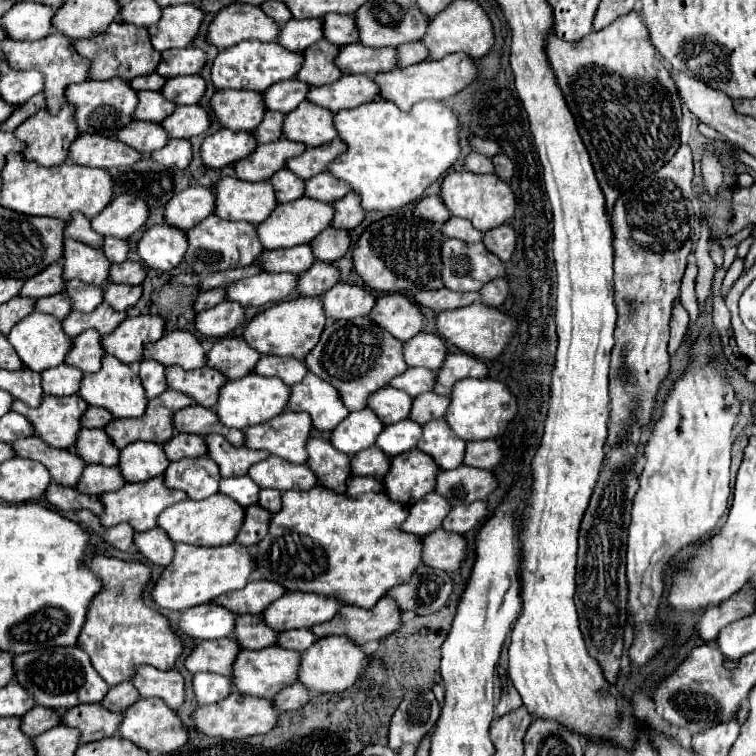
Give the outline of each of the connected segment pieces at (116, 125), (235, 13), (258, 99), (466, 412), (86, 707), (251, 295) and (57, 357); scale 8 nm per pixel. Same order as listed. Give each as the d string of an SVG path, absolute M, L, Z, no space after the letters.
M114 78L114 80L86 80L80 84L70 84L66 90L68 104L76 106L76 122L80 132L100 134L100 136L114 136L120 128L134 120L134 110L138 104L138 94L134 88L128 86L128 80Z
M234 2L218 12L208 30L208 42L220 50L230 48L242 40L274 42L280 34L280 26L262 12L260 6Z
M220 90L212 98L212 110L220 124L230 130L254 130L266 112L262 92Z
M468 378L456 382L452 392L452 402L446 412L446 420L456 436L470 442L470 440L486 440L502 436L508 424L514 420L516 412L518 412L518 400L504 382L492 378L482 378L482 380Z
M78 704L64 712L62 724L80 730L82 742L88 744L118 734L122 712L110 712L102 704Z
M264 272L228 286L226 298L240 302L242 306L266 306L286 300L296 290L296 286L298 286L298 274Z
M32 312L20 320L10 330L8 340L24 366L36 372L62 364L72 346L72 338L62 332L62 322L42 312Z

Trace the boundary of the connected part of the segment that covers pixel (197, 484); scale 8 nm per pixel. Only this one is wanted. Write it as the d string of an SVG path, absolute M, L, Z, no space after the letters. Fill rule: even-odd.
M210 456L202 458L184 458L170 462L166 470L166 486L184 490L192 500L204 500L218 492L220 472Z

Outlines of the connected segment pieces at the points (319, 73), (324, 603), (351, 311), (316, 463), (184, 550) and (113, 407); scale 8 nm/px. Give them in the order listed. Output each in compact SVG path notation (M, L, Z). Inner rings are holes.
M328 40L312 44L308 50L304 50L304 66L298 72L298 80L308 82L310 86L326 86L336 82L342 76L334 64L338 52L340 48Z
M290 592L270 604L264 610L264 618L280 632L292 628L310 628L334 618L340 606L342 604L338 604L338 600L326 600L326 596L314 596L314 592Z
M340 282L322 296L322 302L326 316L334 320L350 320L356 316L368 316L376 304L376 294L364 286Z
M310 438L308 440L308 466L316 472L318 482L334 492L344 492L346 482L350 478L350 460L344 452L338 452L328 440L324 438Z
M176 544L174 562L164 570L152 590L152 598L168 610L188 610L192 606L210 602L226 592L240 590L248 584L254 572L254 556L242 544L226 544L222 548L198 548L190 544Z
M110 354L104 356L100 372L84 376L84 380L80 384L80 396L92 406L102 406L102 408L110 410L116 418L138 418L144 414L146 404L148 404L140 376L134 374L128 368L128 364L120 362L118 358L114 358Z

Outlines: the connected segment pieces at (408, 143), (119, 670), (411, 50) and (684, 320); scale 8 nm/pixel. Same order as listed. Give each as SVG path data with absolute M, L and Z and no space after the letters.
M372 100L358 108L336 112L334 124L336 124L340 138L348 144L348 150L330 164L328 172L348 182L352 190L362 196L362 206L370 212L372 210L394 210L394 208L420 200L424 190L430 184L434 184L438 178L442 178L448 172L448 168L456 164L462 152L458 114L444 102L436 102L436 100L422 100L414 104L410 112L400 110L390 100Z
M90 556L86 564L102 578L104 590L90 604L78 648L90 656L98 674L110 686L116 686L124 680L132 680L136 668L142 664L150 664L158 670L172 670L184 652L184 642L170 628L170 620L150 608L142 598L150 582L150 566L108 556Z
M422 40L398 46L398 62L400 62L400 68L406 68L406 66L418 64L418 62L424 62L428 58L430 58L430 52L422 44Z
M678 298L674 302L672 316L670 316L670 342L668 342L668 352L670 354L674 354L678 350L678 346L682 344L682 338L684 338L686 328L688 328L688 312L682 306L680 298Z

